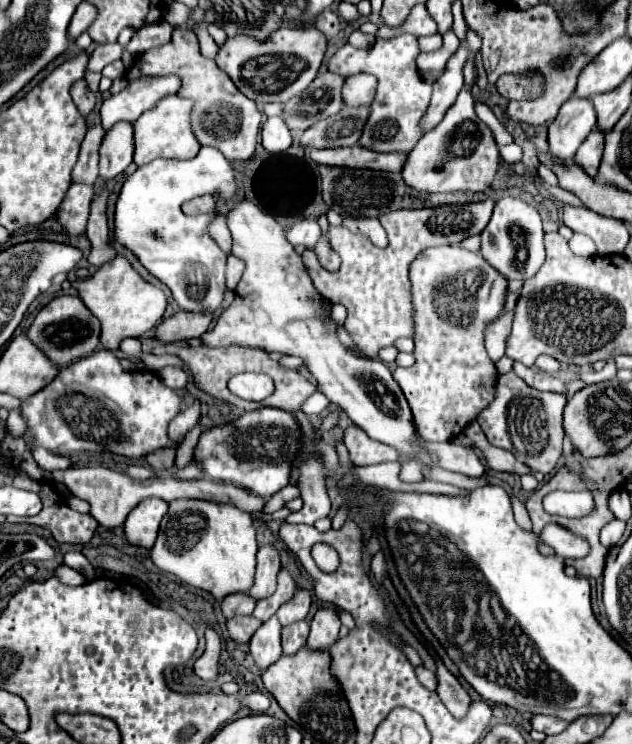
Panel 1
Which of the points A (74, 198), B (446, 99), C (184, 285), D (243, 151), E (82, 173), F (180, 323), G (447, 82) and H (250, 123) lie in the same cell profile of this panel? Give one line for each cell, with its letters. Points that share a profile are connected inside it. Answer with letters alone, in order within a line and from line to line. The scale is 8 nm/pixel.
A
B G
C
D H
E
F

